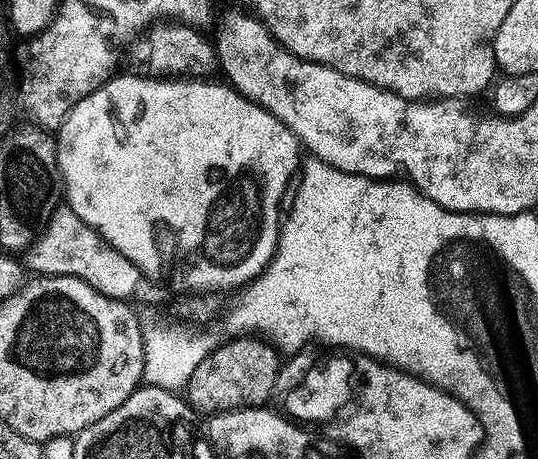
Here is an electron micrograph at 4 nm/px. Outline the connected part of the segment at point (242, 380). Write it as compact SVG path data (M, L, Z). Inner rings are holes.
M233 336L230 342L214 345L213 350L191 372L188 382L183 387L184 397L188 405L197 410L203 410L212 416L218 411L237 410L241 407L264 407L273 398L275 376L283 365L278 351L261 336Z

